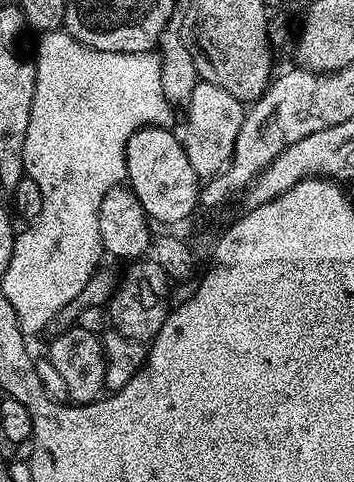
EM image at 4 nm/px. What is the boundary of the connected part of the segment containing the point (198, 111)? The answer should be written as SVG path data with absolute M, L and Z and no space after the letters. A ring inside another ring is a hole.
M199 80L196 88L192 88L192 96L184 104L184 110L184 145L188 152L188 161L192 163L192 168L197 172L199 179L209 180L226 169L226 165L234 158L236 136L240 136L247 107L240 100L236 100L236 96L224 92L224 88L216 88L216 84Z

